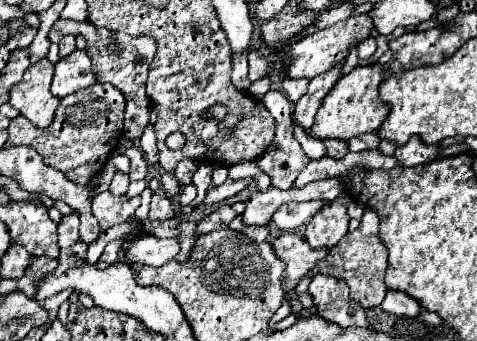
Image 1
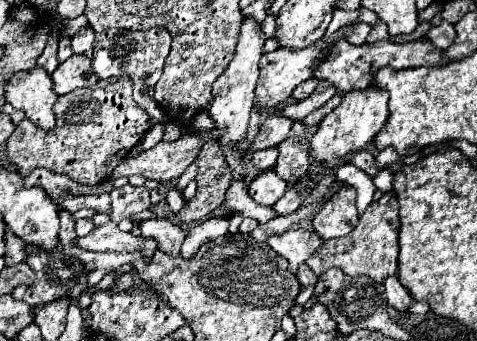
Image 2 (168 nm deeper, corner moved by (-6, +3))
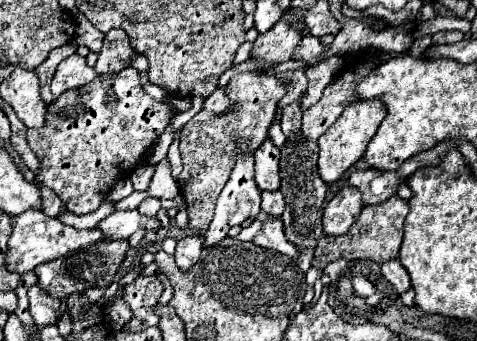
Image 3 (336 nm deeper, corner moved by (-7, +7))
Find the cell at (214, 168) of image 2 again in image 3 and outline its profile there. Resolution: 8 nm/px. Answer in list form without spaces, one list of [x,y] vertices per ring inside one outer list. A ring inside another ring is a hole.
[[[242,72],[236,74],[226,86],[232,108],[228,116],[218,118],[212,112],[198,112],[186,126],[180,130],[180,152],[184,170],[178,176],[180,194],[186,200],[188,228],[192,232],[206,232],[214,216],[214,204],[222,192],[228,172],[232,170],[232,136],[244,144],[244,148],[256,150],[268,134],[268,126],[276,118],[278,102],[288,92],[284,80],[278,80],[272,72]]]

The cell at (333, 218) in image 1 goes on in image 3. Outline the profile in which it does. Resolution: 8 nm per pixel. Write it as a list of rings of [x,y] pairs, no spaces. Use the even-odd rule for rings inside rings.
[[[356,186],[342,188],[330,202],[324,206],[322,228],[330,236],[342,236],[358,220],[362,210],[360,190]]]

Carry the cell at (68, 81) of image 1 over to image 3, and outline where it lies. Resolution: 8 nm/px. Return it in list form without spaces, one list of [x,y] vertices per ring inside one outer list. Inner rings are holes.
[[[72,54],[58,64],[58,70],[52,78],[52,94],[54,94],[54,98],[58,98],[64,90],[84,86],[84,84],[92,82],[94,78],[96,78],[96,72],[92,66],[86,64],[86,58]]]

